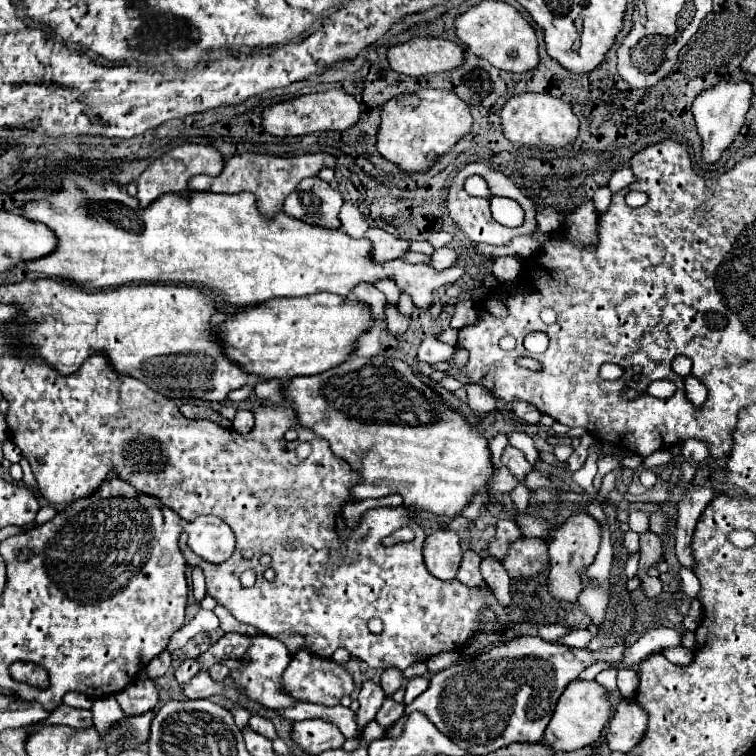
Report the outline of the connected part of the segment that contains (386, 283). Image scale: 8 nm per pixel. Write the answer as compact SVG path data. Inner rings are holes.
M380 280L374 284L374 286L384 293L387 302L393 303L393 305L398 305L400 291L393 281L390 280Z

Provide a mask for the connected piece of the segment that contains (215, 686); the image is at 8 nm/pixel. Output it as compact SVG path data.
M205 671L197 673L197 675L189 681L189 685L183 687L183 691L185 691L185 695L187 695L189 699L207 699L207 697L211 697L211 695L219 695L221 689L223 689L223 685L221 685L219 681L213 681L213 679L209 677L209 673L205 673Z

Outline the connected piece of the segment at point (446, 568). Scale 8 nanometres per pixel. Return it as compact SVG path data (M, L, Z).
M437 529L427 535L423 545L423 557L429 573L443 581L455 579L461 563L461 539L453 529Z

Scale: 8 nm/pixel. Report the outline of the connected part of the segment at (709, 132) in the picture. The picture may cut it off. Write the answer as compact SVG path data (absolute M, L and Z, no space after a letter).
M721 79L717 85L703 89L701 95L697 95L697 99L693 101L693 117L697 123L697 131L703 139L703 161L707 163L715 163L723 149L727 149L731 145L731 141L737 137L739 129L745 123L745 113L749 111L751 105L751 97L753 97L753 89L749 81L731 81L731 79Z

